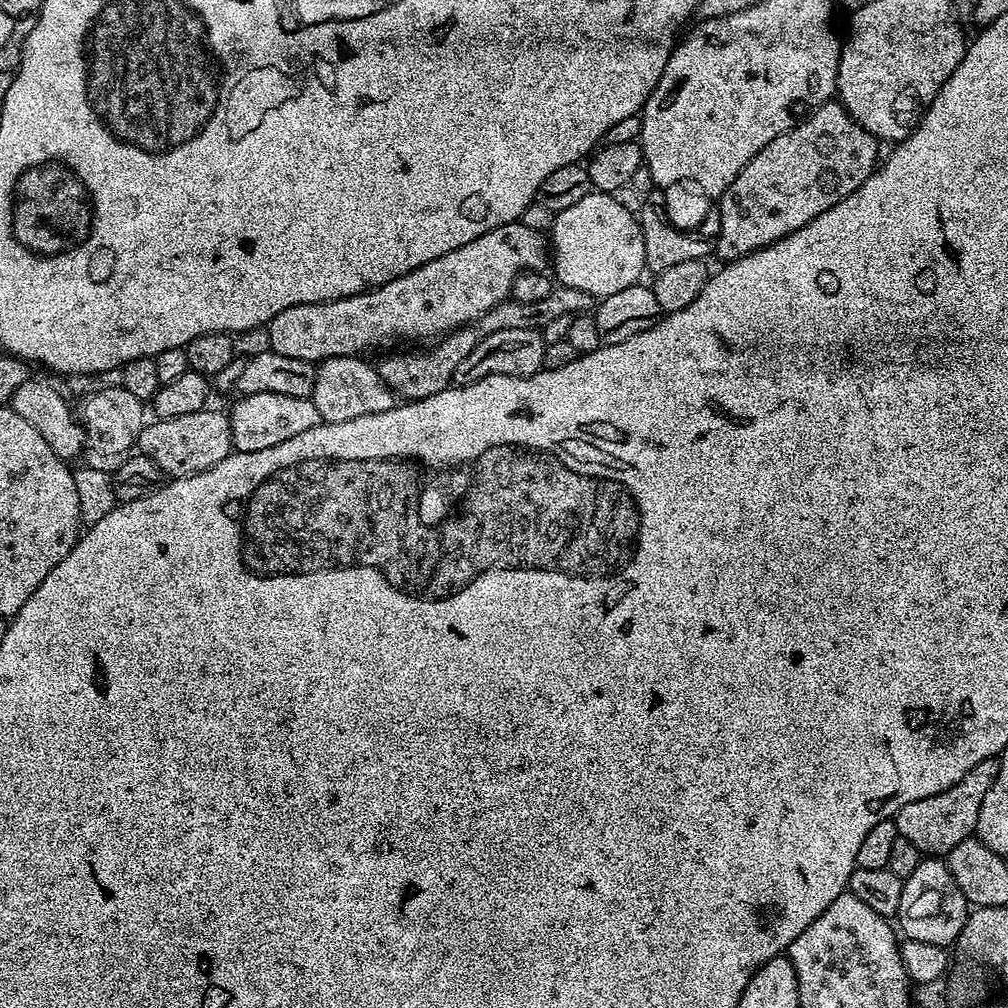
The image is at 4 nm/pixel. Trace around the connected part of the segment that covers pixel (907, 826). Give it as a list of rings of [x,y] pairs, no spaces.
[[[991,756],[986,758],[986,762],[978,762],[978,766],[974,766],[974,770],[970,770],[962,782],[950,786],[950,790],[942,790],[942,794],[922,798],[922,802],[910,802],[910,806],[902,806],[902,810],[898,810],[894,817],[897,836],[912,842],[921,854],[932,858],[943,857],[975,833],[978,810],[982,810],[982,798],[986,798],[990,786],[994,786],[999,769],[999,759]]]

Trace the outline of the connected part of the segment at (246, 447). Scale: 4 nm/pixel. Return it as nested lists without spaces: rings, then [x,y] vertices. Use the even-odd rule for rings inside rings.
[[[250,394],[240,396],[237,401],[228,412],[228,421],[232,447],[238,452],[267,450],[269,446],[278,446],[278,442],[287,442],[305,430],[314,430],[314,426],[322,423],[318,406],[314,406],[311,398],[290,398],[290,394]]]

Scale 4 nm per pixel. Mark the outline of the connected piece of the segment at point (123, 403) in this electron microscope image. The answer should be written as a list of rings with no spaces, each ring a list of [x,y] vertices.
[[[120,384],[106,386],[86,397],[80,413],[80,422],[86,433],[85,465],[92,469],[106,470],[110,458],[127,455],[139,441],[145,426],[144,412],[146,416],[145,403]]]

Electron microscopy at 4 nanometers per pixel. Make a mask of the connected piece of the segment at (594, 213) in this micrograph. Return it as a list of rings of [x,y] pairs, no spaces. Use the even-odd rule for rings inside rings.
[[[593,190],[586,194],[574,206],[555,213],[550,229],[550,264],[556,267],[555,279],[563,287],[582,290],[593,298],[603,298],[610,294],[618,294],[618,290],[626,290],[626,286],[637,283],[640,275],[645,275],[644,259],[646,246],[642,242],[642,230],[635,211],[632,212],[611,192]]]

